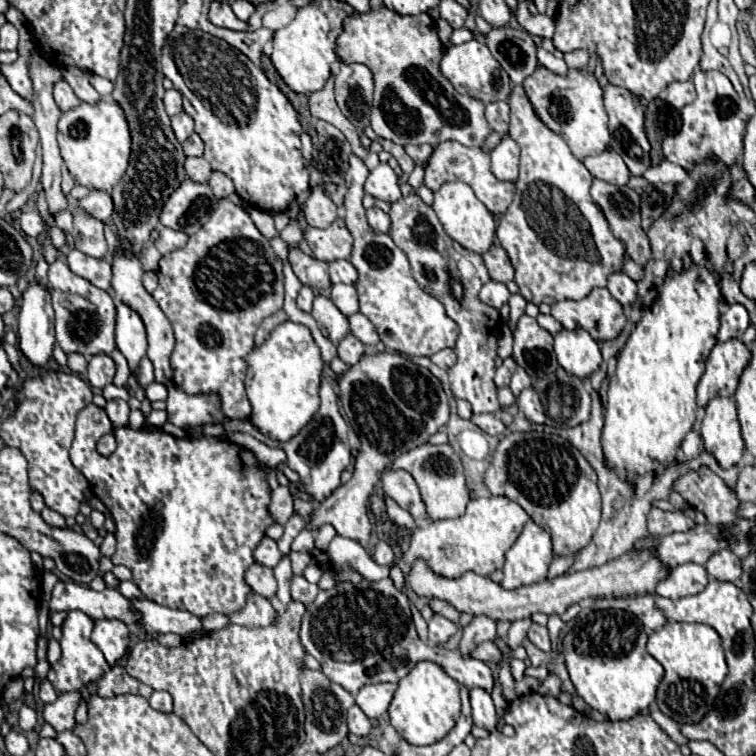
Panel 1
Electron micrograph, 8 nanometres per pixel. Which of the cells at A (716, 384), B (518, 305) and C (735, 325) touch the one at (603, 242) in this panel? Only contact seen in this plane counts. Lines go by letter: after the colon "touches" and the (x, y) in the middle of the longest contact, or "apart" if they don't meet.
A: apart
B: touches (523, 297)
C: apart

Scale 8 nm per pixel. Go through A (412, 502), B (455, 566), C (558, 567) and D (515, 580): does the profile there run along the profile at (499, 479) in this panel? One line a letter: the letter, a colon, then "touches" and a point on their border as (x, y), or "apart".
A: apart
B: touches (513, 500)
C: touches (566, 554)
D: touches (546, 531)

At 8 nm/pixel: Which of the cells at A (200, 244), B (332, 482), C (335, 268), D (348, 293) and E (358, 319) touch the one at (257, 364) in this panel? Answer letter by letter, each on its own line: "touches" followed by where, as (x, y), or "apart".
A: touches (244, 380)
B: touches (313, 415)
C: apart
D: apart
E: apart

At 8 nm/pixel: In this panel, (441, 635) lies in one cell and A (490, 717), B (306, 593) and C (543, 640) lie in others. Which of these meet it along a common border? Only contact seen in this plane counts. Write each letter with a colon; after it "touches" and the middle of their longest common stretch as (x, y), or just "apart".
A: apart
B: apart
C: apart

